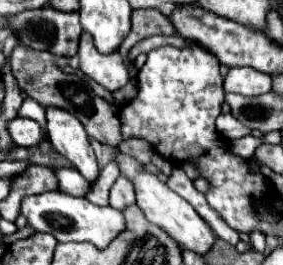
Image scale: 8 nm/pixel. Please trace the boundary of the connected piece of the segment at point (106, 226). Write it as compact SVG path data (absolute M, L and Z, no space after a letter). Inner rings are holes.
M47 191L41 195L27 195L21 201L21 215L27 219L27 225L35 231L45 231L55 235L57 241L89 241L95 247L107 247L121 229L125 229L123 213L113 207L99 207L87 199L71 197L61 191Z

